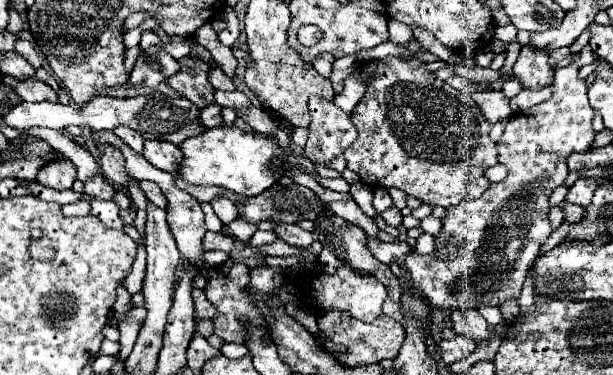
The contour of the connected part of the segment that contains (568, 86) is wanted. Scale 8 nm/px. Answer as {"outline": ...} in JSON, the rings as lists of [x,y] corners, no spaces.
{"outline":[[[574,63],[554,71],[554,93],[548,101],[534,105],[522,113],[516,113],[514,119],[506,125],[498,147],[498,159],[508,169],[508,177],[502,183],[490,185],[482,197],[460,201],[446,209],[442,219],[442,231],[436,235],[436,251],[430,255],[412,253],[406,257],[408,275],[414,281],[414,287],[422,291],[432,309],[454,311],[454,309],[480,309],[484,305],[502,307],[508,301],[516,301],[520,297],[524,279],[536,261],[544,241],[552,235],[552,223],[548,219],[550,213],[550,195],[552,191],[564,183],[568,177],[566,157],[576,151],[588,151],[594,141],[592,131],[592,115],[594,111],[588,105],[586,85],[578,79],[578,69],[582,65]]]}

